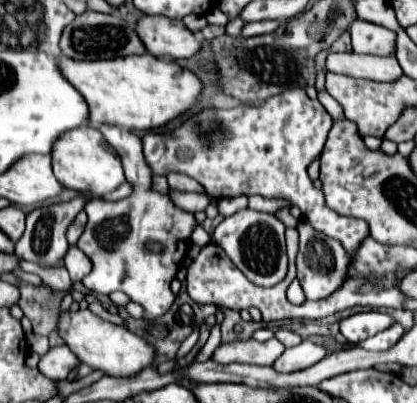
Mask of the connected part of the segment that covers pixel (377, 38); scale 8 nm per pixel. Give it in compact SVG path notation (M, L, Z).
M357 20L351 28L351 44L355 54L373 54L373 56L393 56L397 50L397 34L389 28Z

